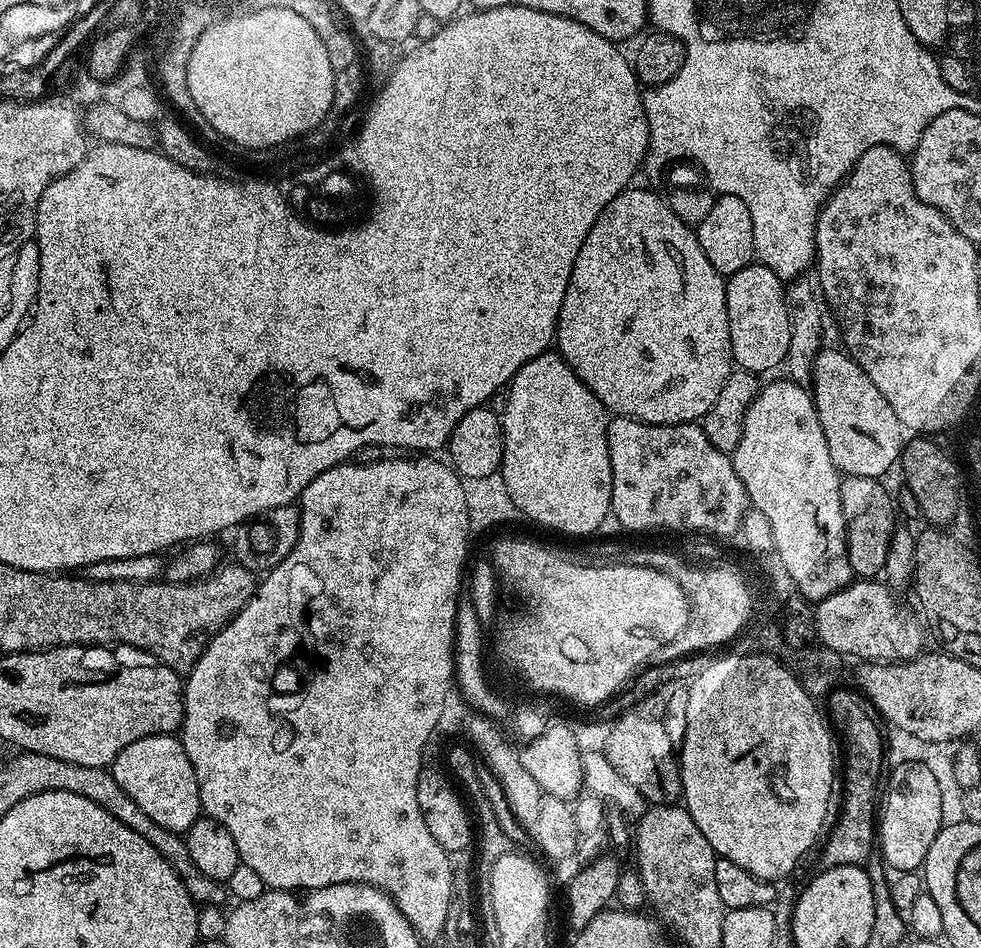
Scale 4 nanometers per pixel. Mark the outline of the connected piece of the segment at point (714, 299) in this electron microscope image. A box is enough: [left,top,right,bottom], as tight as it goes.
[554,186,734,424]

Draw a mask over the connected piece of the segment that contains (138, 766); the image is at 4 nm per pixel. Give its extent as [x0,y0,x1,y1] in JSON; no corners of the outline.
[110,735,202,833]

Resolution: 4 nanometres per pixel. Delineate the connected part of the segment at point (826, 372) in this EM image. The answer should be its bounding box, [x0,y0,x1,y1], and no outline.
[810,346,906,478]

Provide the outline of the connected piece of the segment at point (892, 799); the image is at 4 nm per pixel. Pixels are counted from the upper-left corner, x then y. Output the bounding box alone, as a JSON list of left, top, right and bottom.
[878,764,946,870]

